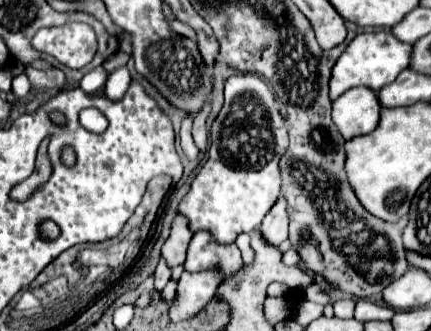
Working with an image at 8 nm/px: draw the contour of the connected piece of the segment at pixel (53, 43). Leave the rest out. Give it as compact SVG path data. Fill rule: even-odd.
M67 23L61 27L39 29L31 41L35 51L55 57L67 67L85 67L97 49L95 33L85 23Z

